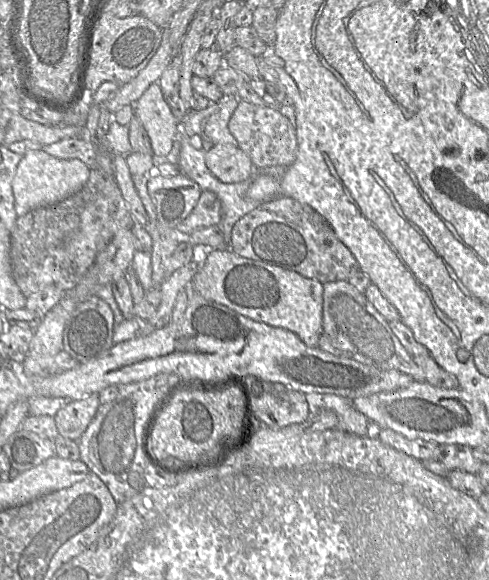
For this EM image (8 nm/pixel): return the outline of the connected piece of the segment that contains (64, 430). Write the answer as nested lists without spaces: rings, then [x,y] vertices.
[[[98,394],[73,400],[54,416],[59,435],[78,441],[100,406]]]

